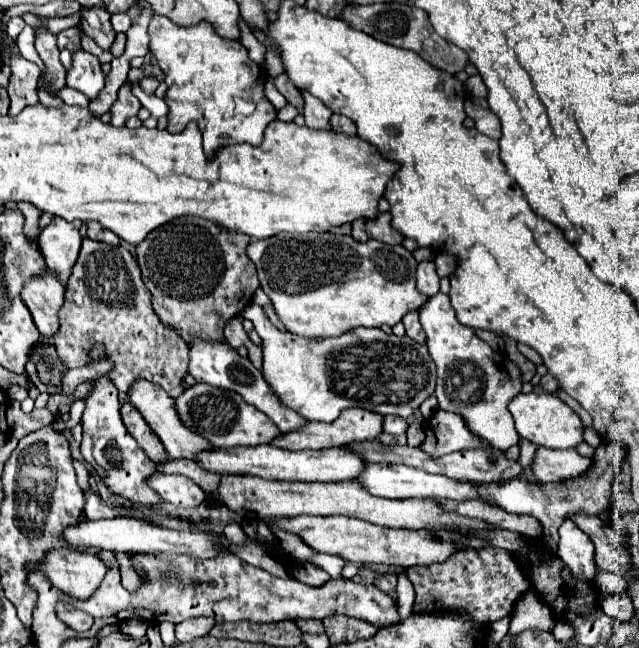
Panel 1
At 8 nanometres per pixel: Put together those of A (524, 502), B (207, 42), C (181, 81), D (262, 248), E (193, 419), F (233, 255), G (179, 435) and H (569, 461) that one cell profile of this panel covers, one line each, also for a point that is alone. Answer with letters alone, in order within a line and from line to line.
A
B C
D
E
F
G
H

